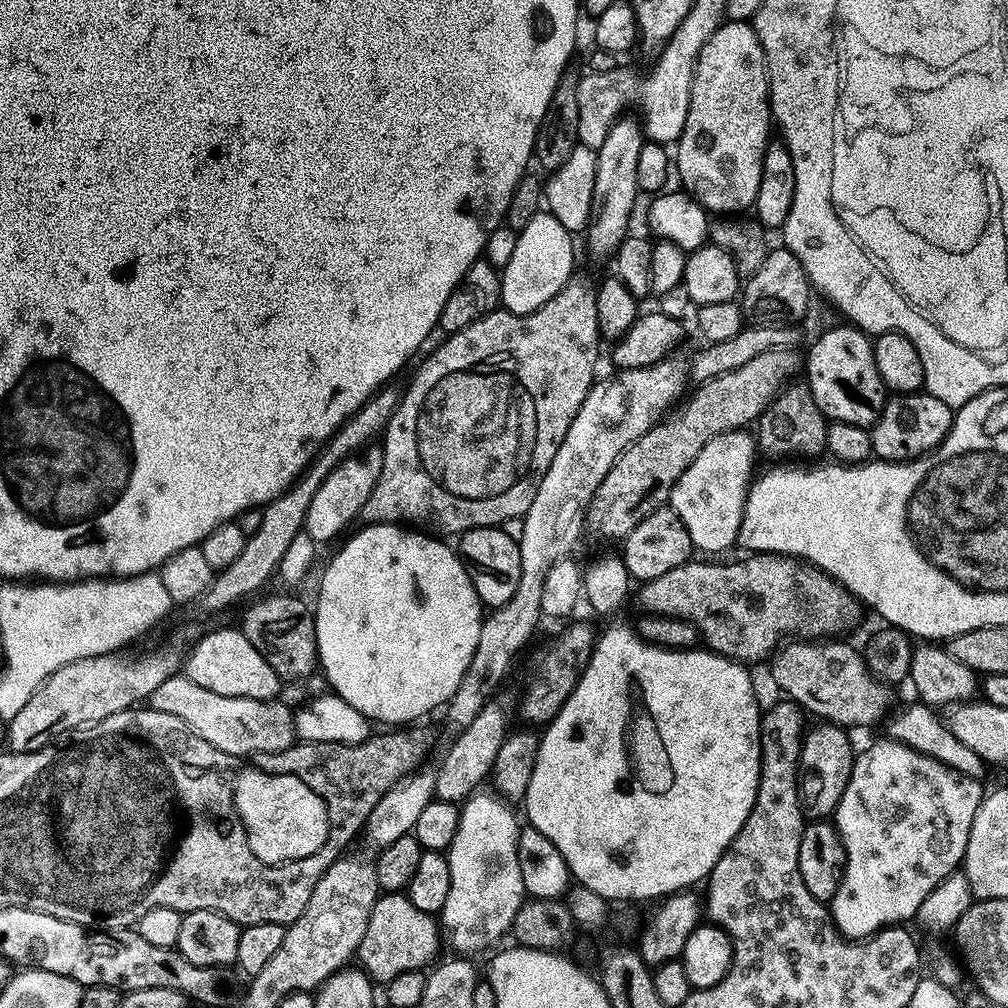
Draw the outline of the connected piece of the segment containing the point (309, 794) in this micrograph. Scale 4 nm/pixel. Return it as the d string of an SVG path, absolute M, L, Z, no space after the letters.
M248 766L245 772L240 773L236 780L234 778L234 789L232 791L233 800L236 803L236 813L240 815L240 820L244 824L244 829L246 830L246 838L250 842L250 850L254 850L254 854L258 859L264 864L271 865L285 865L287 863L299 863L307 861L306 858L314 855L316 852L320 851L324 844L327 842L330 832L332 833L332 825L329 820L328 807L324 800L307 786L305 782L302 782L300 778L294 776L293 774L266 774L260 768L255 766Z

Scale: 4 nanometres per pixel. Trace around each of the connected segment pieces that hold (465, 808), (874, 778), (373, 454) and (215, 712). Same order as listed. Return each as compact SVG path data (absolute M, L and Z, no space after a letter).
M477 790L464 800L460 808L459 829L454 842L446 853L450 866L450 894L446 906L438 913L439 923L446 933L446 940L452 943L453 953L472 954L480 952L491 944L496 944L505 935L511 933L520 907L526 899L524 890L524 871L520 865L520 841L522 839L521 817L511 803L495 791Z
M882 738L877 744L870 745L864 753L861 751L855 757L852 776L849 778L848 785L845 788L845 792L842 793L834 813L834 823L840 829L840 837L848 855L848 861L844 867L844 877L831 901L834 905L832 920L843 936L847 936L849 940L860 942L865 938L872 937L875 932L880 931L882 928L903 925L908 922L904 920L910 919L911 916L913 919L919 913L922 902L932 893L934 886L938 886L938 882L942 882L951 872L957 871L961 867L964 851L966 850L966 842L970 838L970 826L974 822L974 814L978 810L982 799L980 785L982 784L979 779L964 776L962 773L948 768L942 762L934 759L934 757L916 752L914 749L889 738Z
M369 446L336 465L336 469L324 479L322 486L318 486L304 519L303 531L320 546L327 540L334 539L367 506L370 494L382 474L383 465L384 449L380 446Z
M177 674L162 682L154 695L154 700L161 713L169 712L182 718L182 722L186 722L186 726L190 726L194 734L206 738L210 746L214 746L228 758L232 756L253 758L260 752L285 751L298 740L293 709L288 709L280 698L275 700L230 698L214 694L214 690L206 690L206 686L190 682L188 676Z

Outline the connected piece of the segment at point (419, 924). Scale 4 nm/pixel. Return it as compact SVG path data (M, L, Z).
M384 894L379 897L370 914L358 960L373 981L387 982L398 978L398 974L427 969L437 959L435 956L440 948L440 940L442 944L442 928L433 913L418 910L407 895Z

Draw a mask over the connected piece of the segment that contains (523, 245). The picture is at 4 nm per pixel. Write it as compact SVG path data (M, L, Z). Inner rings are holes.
M541 210L536 213L534 219L525 226L516 238L514 246L514 258L506 262L502 269L500 278L500 303L505 309L519 316L530 314L538 310L566 282L565 277L560 277L560 268L563 264L568 264L572 260L572 240L573 233L558 222L552 213ZM540 268L552 268L549 272L543 272Z

